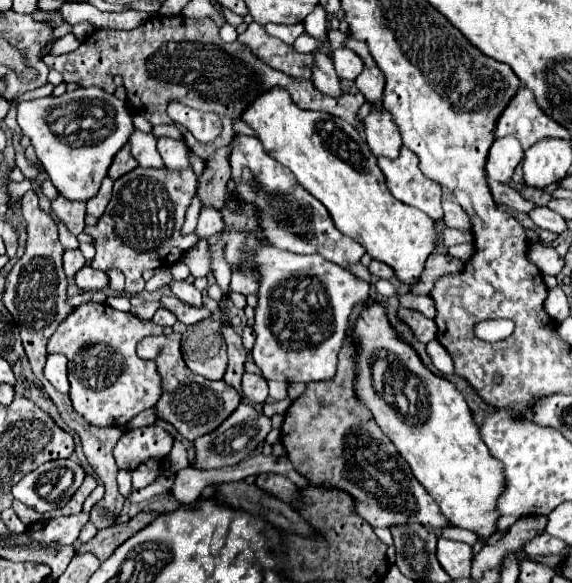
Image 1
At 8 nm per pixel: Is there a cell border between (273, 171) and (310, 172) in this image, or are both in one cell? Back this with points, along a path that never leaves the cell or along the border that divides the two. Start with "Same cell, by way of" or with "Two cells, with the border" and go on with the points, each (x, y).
Two cells, with the border (264, 154), (269, 155), (283, 166), (286, 166), (294, 174), (297, 182), (311, 196), (314, 196), (323, 203), (323, 206), (329, 211), (334, 222)

